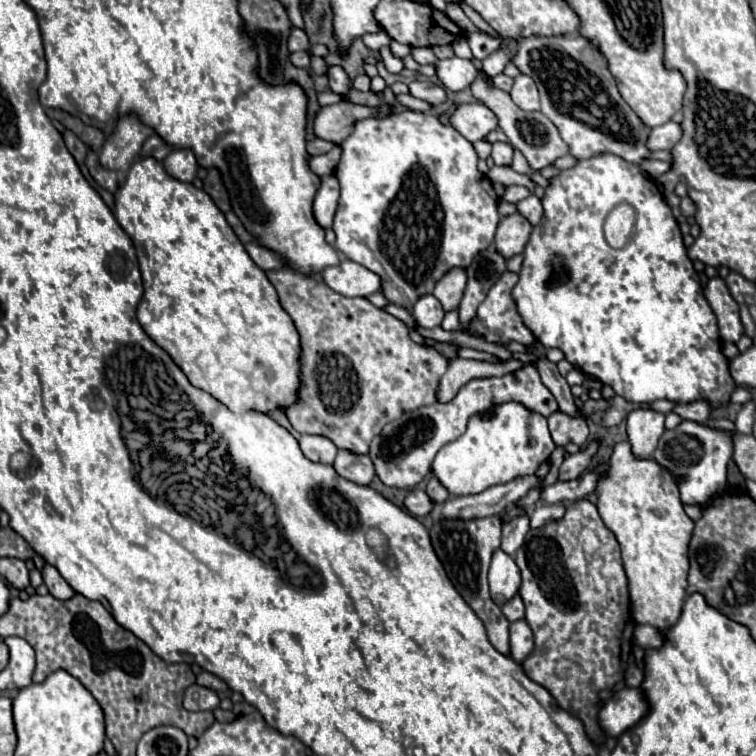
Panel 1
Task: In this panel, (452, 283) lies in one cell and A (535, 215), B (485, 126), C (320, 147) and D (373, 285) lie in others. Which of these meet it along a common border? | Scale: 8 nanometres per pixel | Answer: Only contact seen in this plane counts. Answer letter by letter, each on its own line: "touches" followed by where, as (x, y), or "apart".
A: apart
B: apart
C: apart
D: apart

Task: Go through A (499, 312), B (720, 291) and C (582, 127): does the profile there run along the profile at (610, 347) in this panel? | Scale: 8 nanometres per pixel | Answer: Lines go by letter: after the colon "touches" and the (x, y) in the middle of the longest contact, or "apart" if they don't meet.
A: touches (517, 310)
B: touches (713, 313)
C: touches (611, 153)

